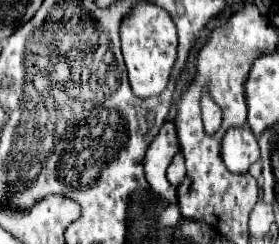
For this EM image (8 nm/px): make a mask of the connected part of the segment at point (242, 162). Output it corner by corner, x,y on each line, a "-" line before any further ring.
248,125
230,127
220,143
220,157
228,171
246,173
260,159
260,147

